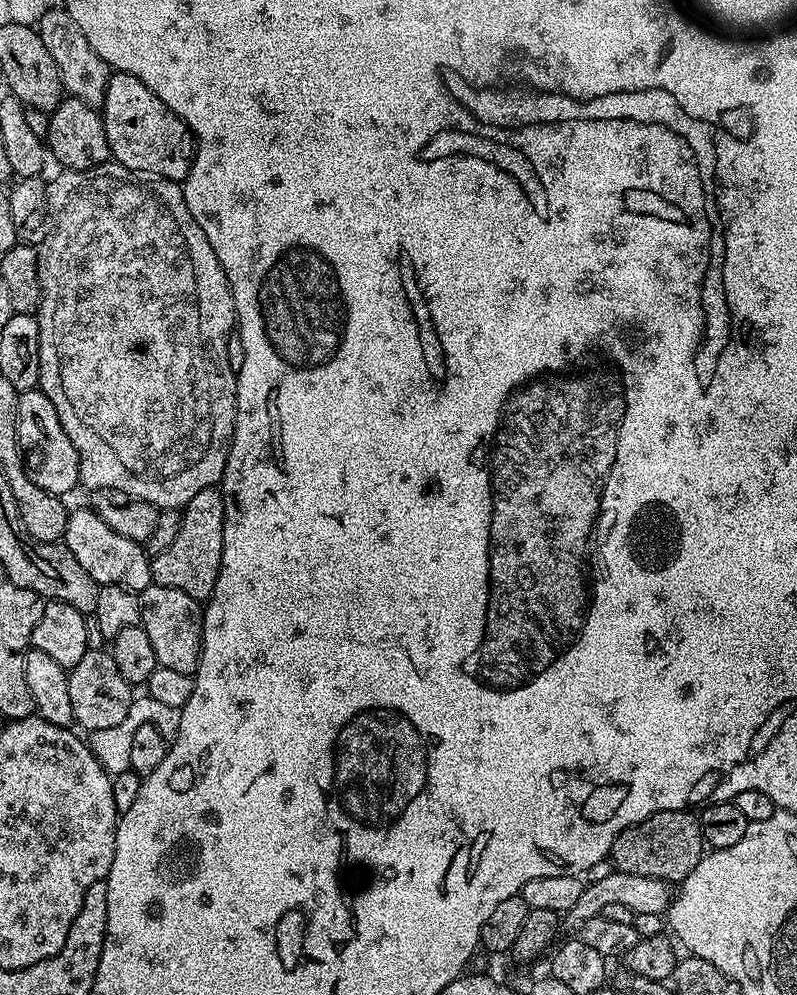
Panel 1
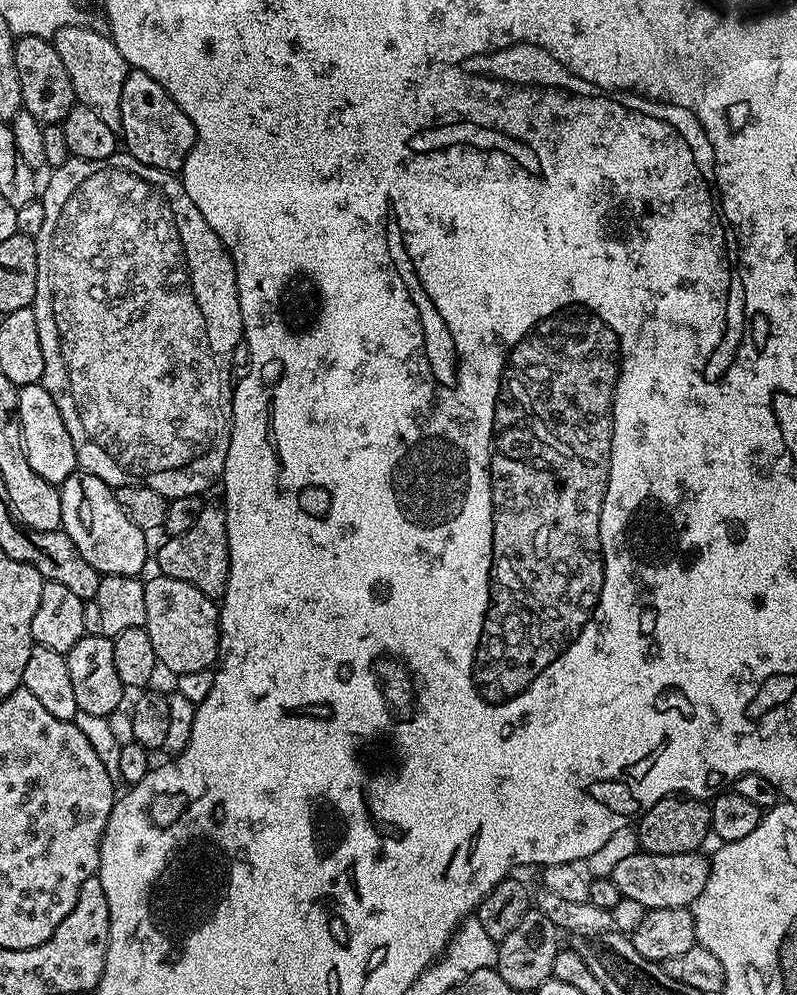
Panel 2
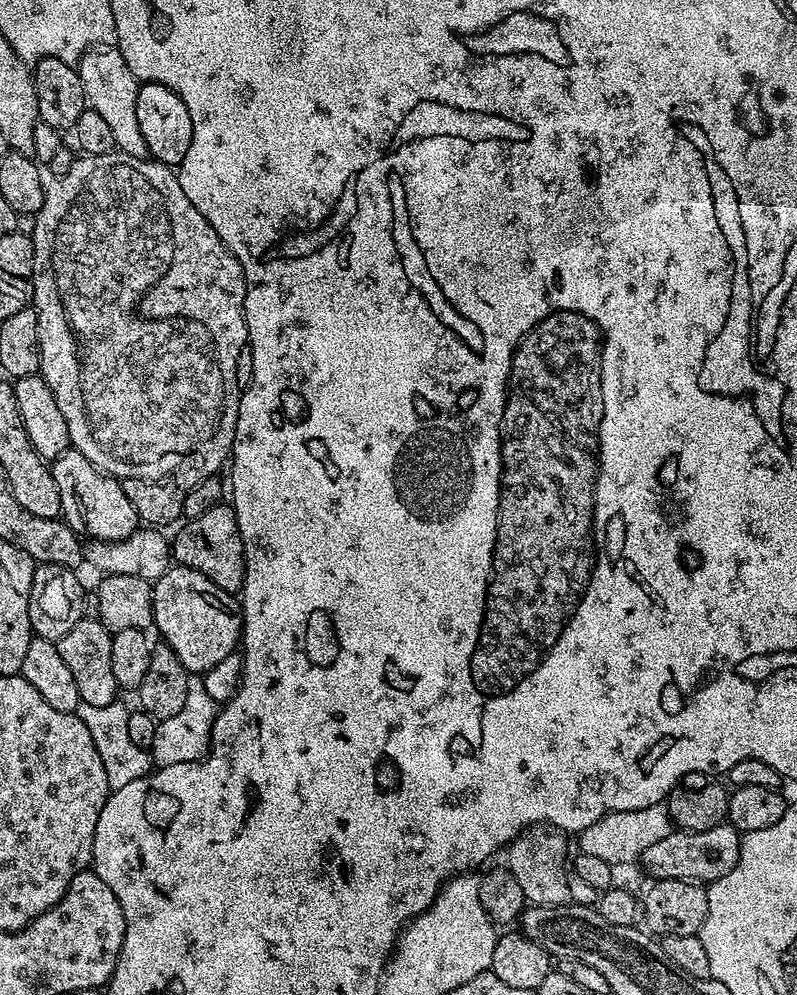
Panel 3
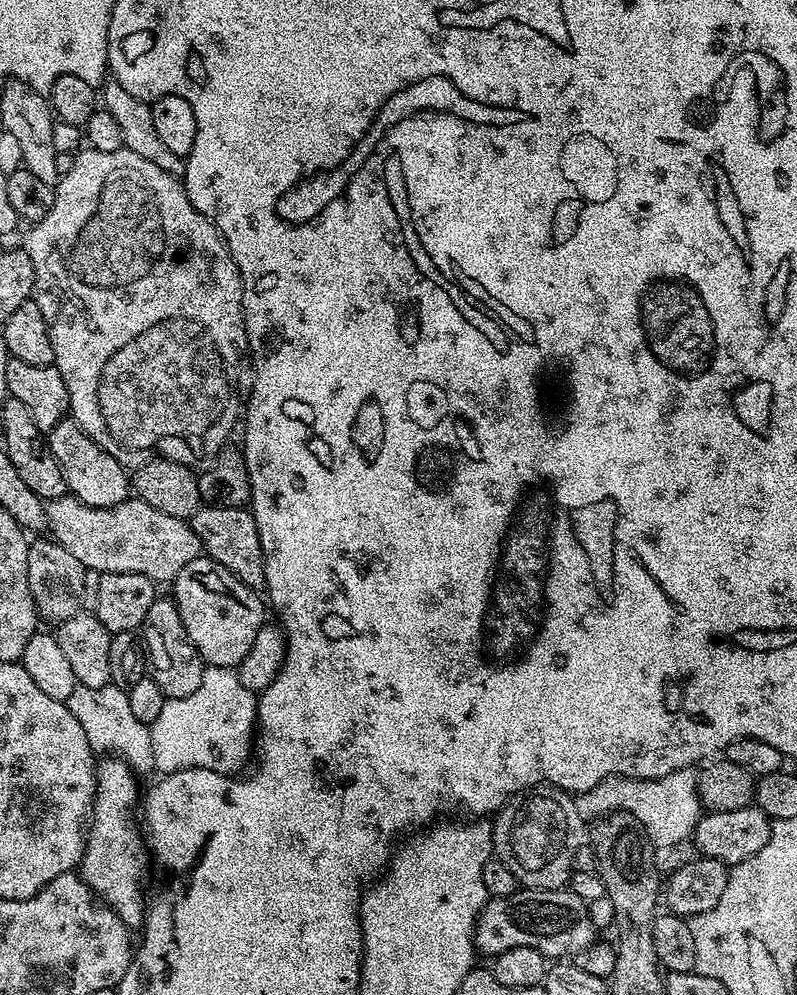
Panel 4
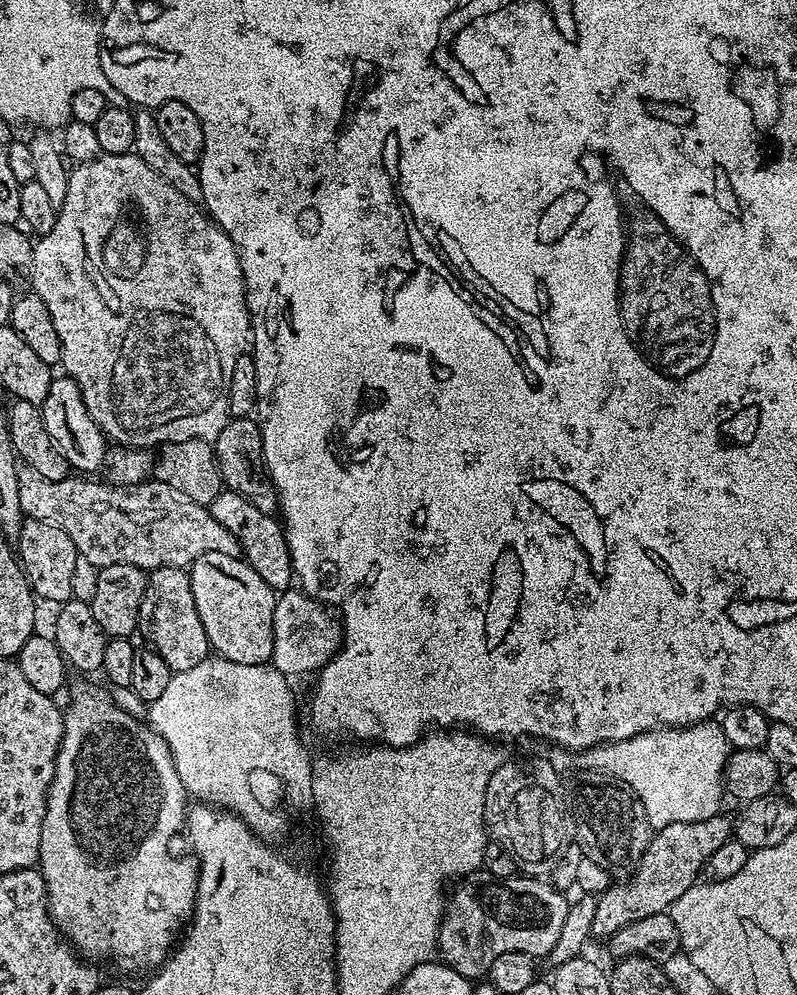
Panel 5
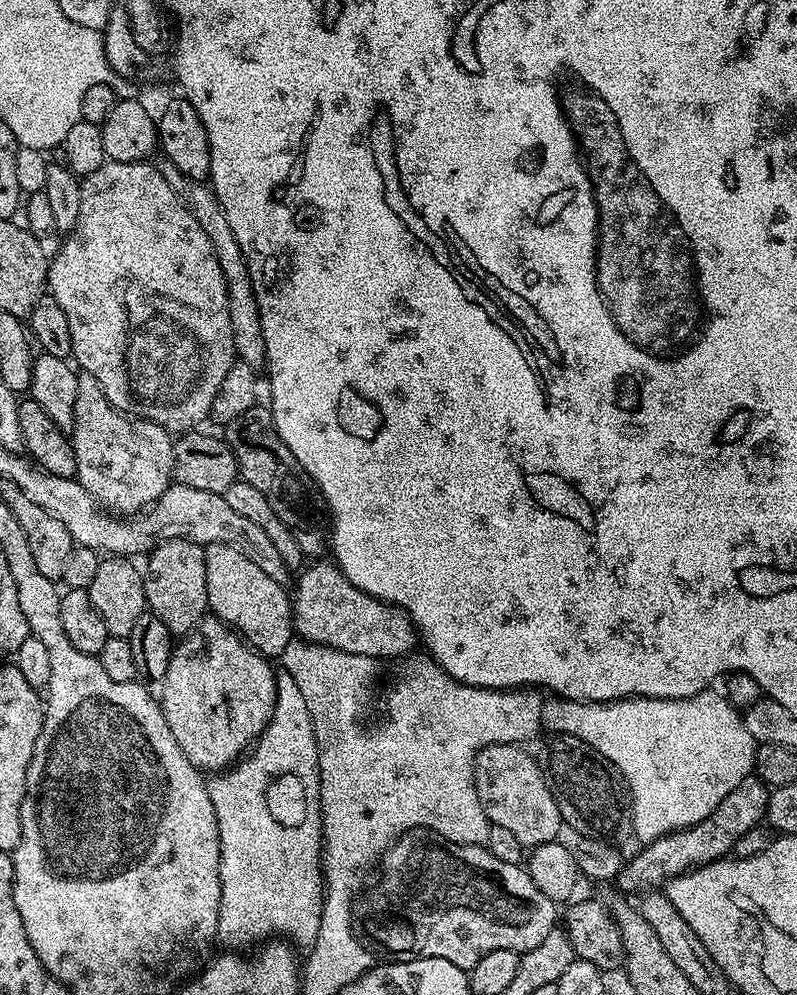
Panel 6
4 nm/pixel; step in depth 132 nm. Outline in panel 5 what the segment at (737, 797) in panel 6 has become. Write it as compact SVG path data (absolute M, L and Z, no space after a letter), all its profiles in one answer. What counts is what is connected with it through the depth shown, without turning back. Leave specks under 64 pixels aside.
M717 814L694 822L670 822L670 826L655 829L652 840L646 846L642 858L625 884L613 883L596 896L593 937L611 937L622 926L635 920L650 918L659 912L667 912L670 905L678 902L686 890L701 879L706 862L718 846L730 839L734 832L734 820L730 815Z

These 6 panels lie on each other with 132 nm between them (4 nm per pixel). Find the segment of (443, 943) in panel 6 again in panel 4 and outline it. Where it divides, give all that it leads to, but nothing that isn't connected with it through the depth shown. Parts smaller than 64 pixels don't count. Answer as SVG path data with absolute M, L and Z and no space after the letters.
M524 888L509 896L491 897L476 920L474 933L477 953L487 958L514 950L514 946L530 946L530 950L538 950L545 958L574 958L589 948L597 936L583 900L571 890L547 888Z

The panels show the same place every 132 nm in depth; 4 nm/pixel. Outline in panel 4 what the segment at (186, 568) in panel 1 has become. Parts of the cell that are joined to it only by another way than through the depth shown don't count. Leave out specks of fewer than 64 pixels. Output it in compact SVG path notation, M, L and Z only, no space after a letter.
M204 504L190 517L194 534L200 540L203 555L226 566L238 582L257 590L264 588L266 570L262 558L262 542L258 542L258 526L247 507L231 508L217 504Z

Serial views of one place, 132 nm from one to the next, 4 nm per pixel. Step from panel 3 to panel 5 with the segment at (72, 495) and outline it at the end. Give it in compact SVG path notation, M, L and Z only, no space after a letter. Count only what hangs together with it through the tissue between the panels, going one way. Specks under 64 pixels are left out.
M60 374L53 378L50 390L39 406L42 422L46 422L46 431L50 433L54 446L58 446L58 450L66 458L69 469L80 474L96 474L99 468L101 471L105 467L104 431L90 418L86 402L82 402L82 390L78 390L78 382L74 382L72 376Z

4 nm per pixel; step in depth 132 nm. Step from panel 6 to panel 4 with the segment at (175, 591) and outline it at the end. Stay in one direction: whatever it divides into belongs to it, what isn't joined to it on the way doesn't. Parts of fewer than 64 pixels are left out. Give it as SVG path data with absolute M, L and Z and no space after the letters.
M157 598L150 610L146 610L142 625L142 651L146 657L147 675L157 684L165 698L186 698L186 694L194 694L194 690L202 686L202 674L206 665L198 650L194 650L194 642L190 642L186 626L182 626L182 616L178 614L175 600Z

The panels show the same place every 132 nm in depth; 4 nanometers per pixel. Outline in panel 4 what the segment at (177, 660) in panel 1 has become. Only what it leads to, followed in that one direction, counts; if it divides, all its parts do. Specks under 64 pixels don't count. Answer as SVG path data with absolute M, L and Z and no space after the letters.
M203 554L186 562L186 566L178 570L176 579L171 581L170 588L172 588L171 599L175 600L178 614L182 616L182 626L186 626L186 634L190 634L190 642L194 642L194 650L198 650L205 665L235 669L242 662L242 658L250 654L250 646L254 646L254 638L258 638L258 630L266 622L264 616L266 604L261 593L255 588L238 582L238 578L234 578L234 574L226 570L226 566L214 562Z

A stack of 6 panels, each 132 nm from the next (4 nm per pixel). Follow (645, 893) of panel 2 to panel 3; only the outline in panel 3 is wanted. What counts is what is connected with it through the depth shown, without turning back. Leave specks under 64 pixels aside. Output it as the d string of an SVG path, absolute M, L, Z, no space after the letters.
M725 822L710 830L682 832L674 830L666 838L654 842L642 853L648 872L656 880L691 880L693 882L720 882L734 870L742 855L741 833Z

